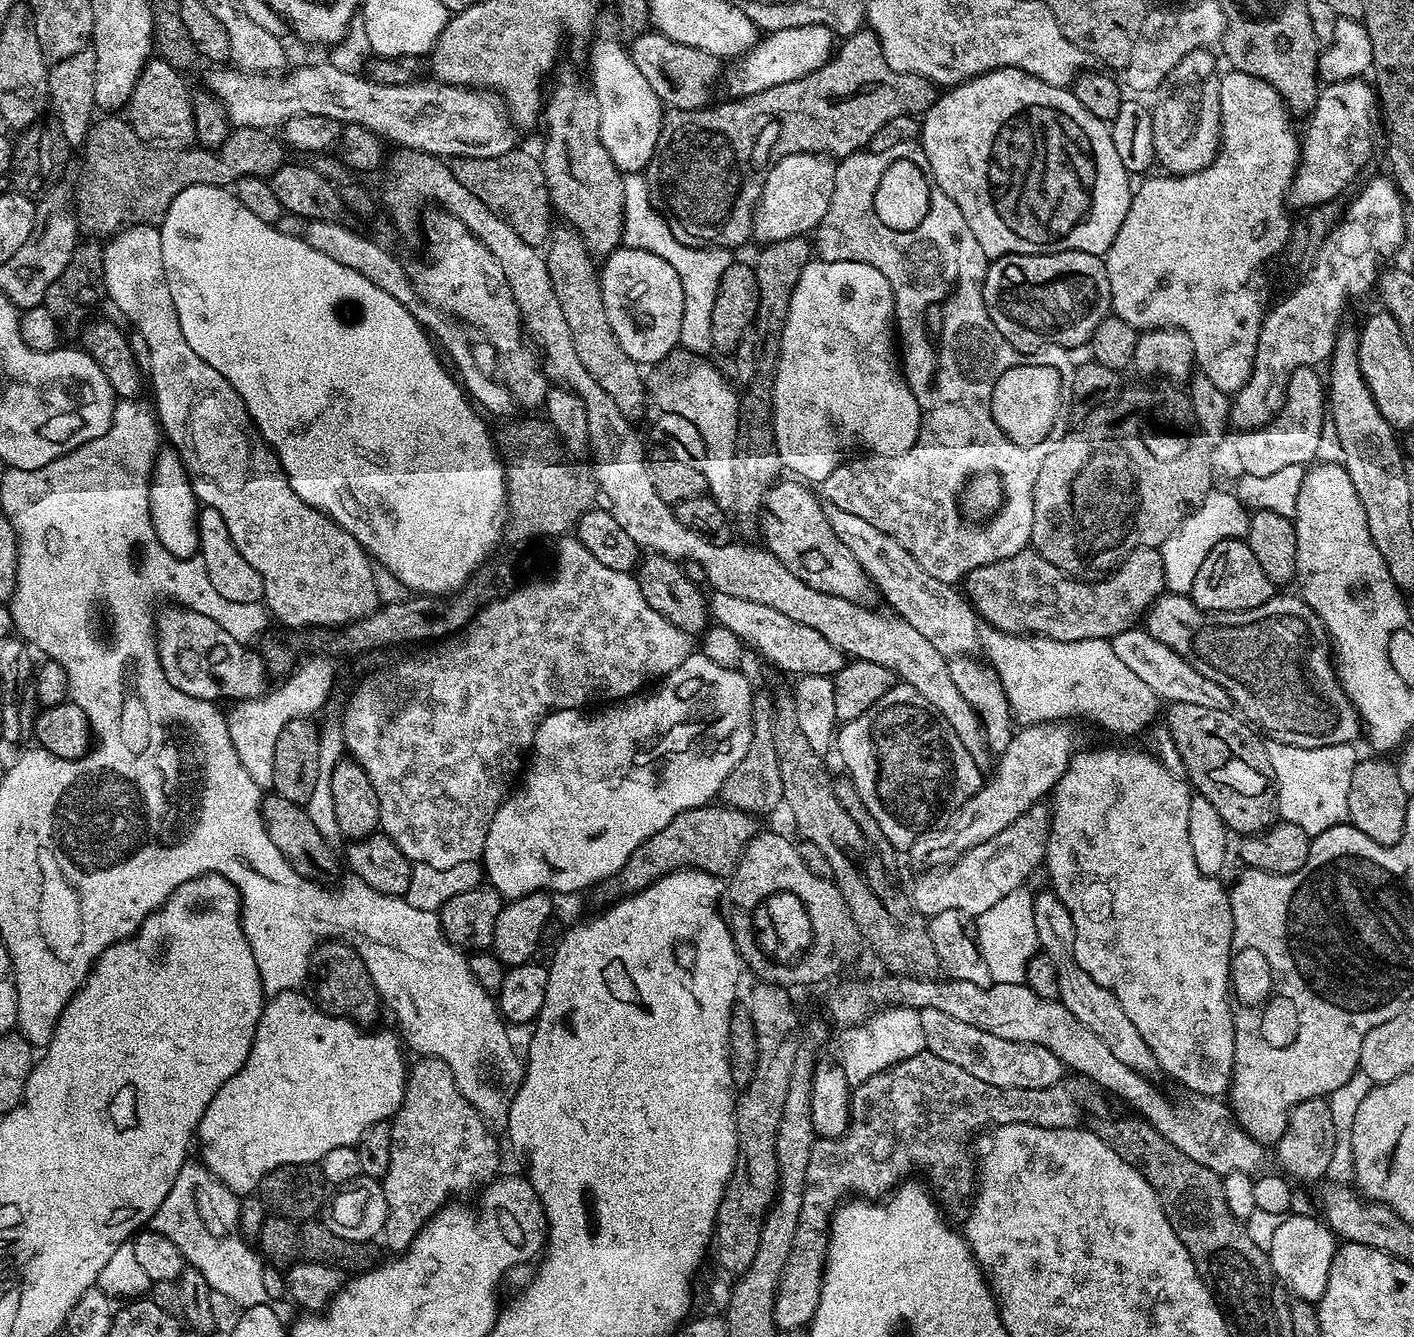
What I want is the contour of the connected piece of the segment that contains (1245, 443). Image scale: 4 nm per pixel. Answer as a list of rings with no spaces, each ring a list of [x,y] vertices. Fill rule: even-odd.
[[[1299,368],[1288,383],[1282,410],[1263,428],[1244,430],[1236,440],[1236,460],[1246,476],[1266,478],[1286,466],[1308,466],[1317,459],[1326,432],[1326,384],[1316,368]]]

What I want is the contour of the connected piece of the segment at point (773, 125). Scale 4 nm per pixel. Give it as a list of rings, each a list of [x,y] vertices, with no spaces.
[[[870,30],[855,32],[841,44],[844,45],[841,48],[839,45],[835,55],[827,60],[821,68],[814,70],[810,74],[806,74],[802,78],[798,78],[794,82],[782,82],[778,86],[770,86],[753,96],[728,98],[725,99],[725,104],[714,105],[715,103],[713,103],[711,106],[695,108],[694,110],[674,108],[665,111],[662,130],[658,134],[658,146],[654,146],[652,160],[643,173],[643,177],[648,189],[648,197],[652,200],[652,207],[657,208],[659,212],[664,214],[664,220],[670,226],[670,230],[678,242],[682,242],[687,248],[715,246],[729,250],[736,250],[739,244],[749,243],[752,240],[752,215],[756,209],[756,204],[760,200],[762,186],[766,182],[770,170],[774,170],[774,166],[778,162],[782,162],[782,158],[786,158],[795,152],[831,154],[836,158],[849,156],[852,152],[867,149],[868,143],[874,137],[874,134],[877,134],[878,130],[882,129],[882,126],[885,126],[886,123],[890,123],[894,118],[899,118],[903,115],[919,117],[921,114],[927,112],[929,106],[935,102],[938,95],[937,85],[921,76],[902,74],[901,72],[890,70],[886,58],[882,58],[882,46],[878,42],[878,38]]]

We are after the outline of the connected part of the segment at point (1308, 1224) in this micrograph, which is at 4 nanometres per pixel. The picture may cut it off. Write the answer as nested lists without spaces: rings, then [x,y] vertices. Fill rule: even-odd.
[[[1294,1215],[1284,1216],[1274,1231],[1267,1250],[1268,1261],[1273,1277],[1283,1287],[1315,1306],[1319,1304],[1322,1294],[1326,1294],[1326,1278],[1330,1278],[1330,1262],[1336,1253],[1338,1240],[1323,1219]]]

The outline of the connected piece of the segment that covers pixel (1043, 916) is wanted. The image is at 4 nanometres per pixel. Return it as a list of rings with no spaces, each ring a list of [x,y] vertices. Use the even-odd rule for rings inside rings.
[[[1051,890],[1040,893],[1037,891],[1033,895],[1032,901],[1034,902],[1034,930],[1038,932],[1038,942],[1040,943],[1039,951],[1048,956],[1050,962],[1054,962],[1054,966],[1058,970],[1060,1003],[1066,1006],[1066,1010],[1070,1010],[1070,1014],[1074,1014],[1074,1018],[1078,1018],[1078,1022],[1082,1026],[1094,1030],[1094,1034],[1098,1034],[1098,1038],[1102,1038],[1102,1042],[1106,1042],[1110,1054],[1114,1054],[1114,1058],[1118,1058],[1118,1062],[1130,1066],[1130,1070],[1134,1070],[1138,1074],[1149,1078],[1155,1077],[1158,1065],[1154,1054],[1150,1050],[1150,1046],[1146,1046],[1142,1034],[1138,1034],[1134,1022],[1130,1022],[1130,1018],[1126,1018],[1126,1010],[1122,1010],[1122,1002],[1118,1002],[1118,998],[1110,988],[1103,988],[1098,982],[1094,982],[1094,978],[1090,978],[1090,974],[1078,966],[1072,953],[1076,931],[1074,922],[1070,918],[1070,910],[1066,910],[1066,906],[1062,906],[1062,902]]]

